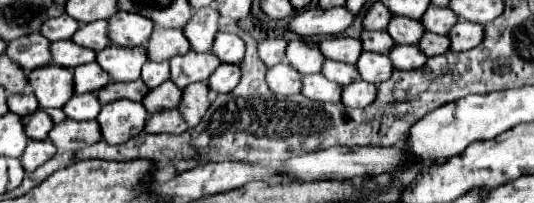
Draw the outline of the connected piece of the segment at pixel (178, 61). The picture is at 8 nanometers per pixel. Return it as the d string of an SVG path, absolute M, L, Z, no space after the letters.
M186 53L186 55L174 55L170 57L170 81L184 89L190 83L206 81L210 73L220 65L212 53Z

